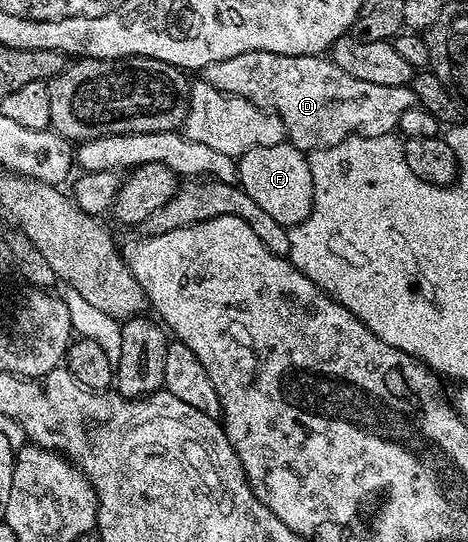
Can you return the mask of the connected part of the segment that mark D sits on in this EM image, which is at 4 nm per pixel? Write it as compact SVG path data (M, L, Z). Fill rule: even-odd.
M263 50L247 51L231 59L211 63L203 71L203 79L219 91L242 97L255 103L262 111L274 113L283 123L287 141L304 151L326 149L350 135L384 137L392 134L399 123L399 115L417 104L417 96L409 85L379 87L379 83L366 83L363 79L355 79L355 75L347 75L347 71L335 67L333 60L325 55L300 57Z

